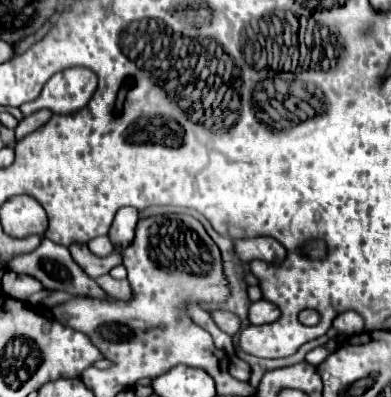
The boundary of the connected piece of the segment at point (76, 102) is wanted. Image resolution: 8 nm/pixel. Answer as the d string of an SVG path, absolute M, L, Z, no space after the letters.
M66 69L56 73L43 87L38 99L20 105L28 117L40 109L50 109L55 114L69 114L82 109L96 91L96 75L90 69Z

